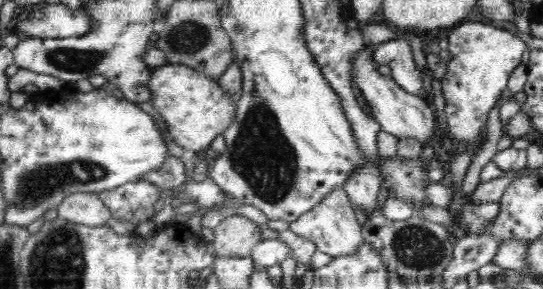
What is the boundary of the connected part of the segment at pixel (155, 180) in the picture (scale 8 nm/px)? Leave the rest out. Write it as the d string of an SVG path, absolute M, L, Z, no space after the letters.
M168 156L159 168L149 171L140 178L164 190L160 198L164 198L187 181L184 174L184 162L175 156Z

